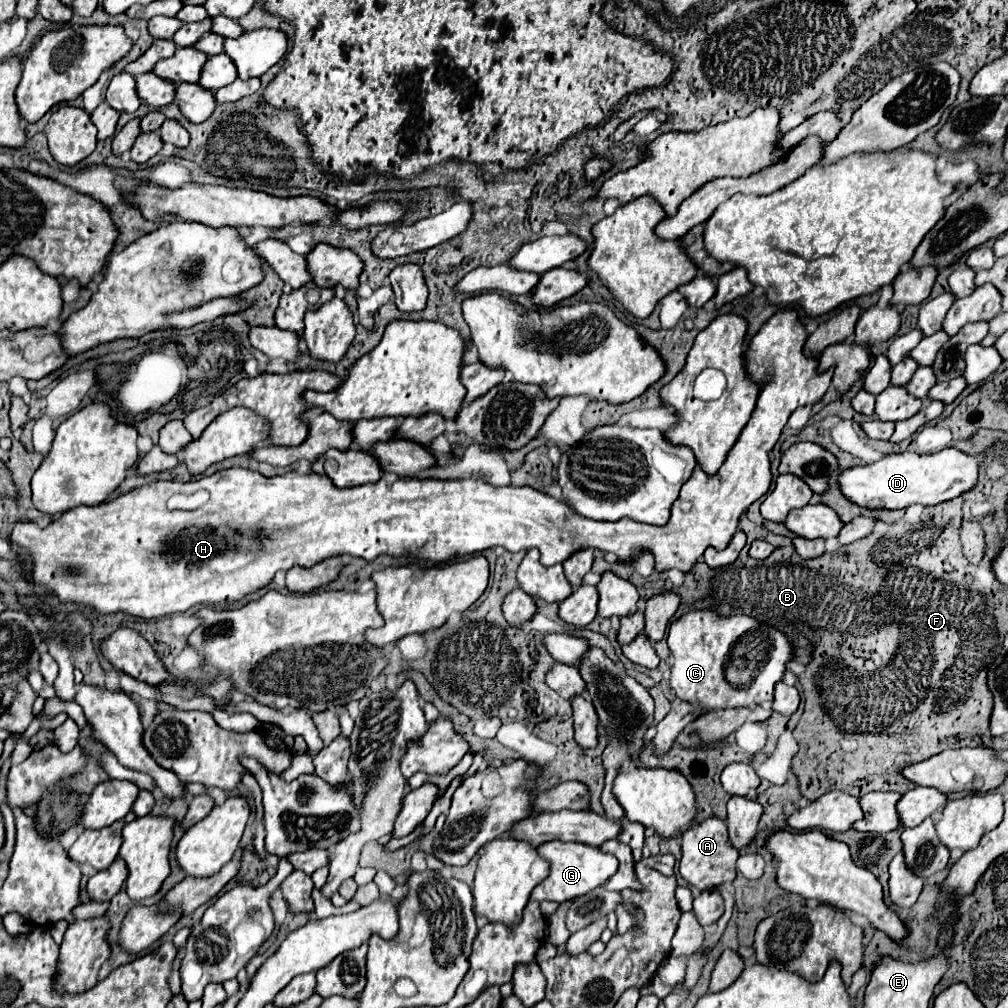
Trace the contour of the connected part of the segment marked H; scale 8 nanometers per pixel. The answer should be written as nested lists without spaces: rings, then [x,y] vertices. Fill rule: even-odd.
[[[779,310],[767,324],[751,338],[745,352],[745,368],[749,380],[761,386],[757,408],[751,420],[739,434],[735,446],[729,450],[723,466],[717,474],[707,476],[703,468],[695,468],[693,476],[683,484],[679,498],[673,504],[671,518],[665,526],[641,524],[635,520],[597,522],[579,516],[563,500],[551,498],[531,486],[501,486],[495,488],[485,480],[435,480],[435,478],[409,478],[375,484],[337,488],[331,478],[315,472],[299,474],[291,470],[283,476],[263,476],[245,468],[219,470],[211,476],[203,476],[191,482],[155,482],[135,488],[119,498],[101,502],[97,506],[77,506],[51,520],[49,526],[39,528],[35,522],[17,522],[9,536],[11,544],[31,554],[31,582],[59,598],[59,602],[73,602],[93,608],[99,614],[127,612],[139,618],[171,616],[185,612],[197,604],[229,606],[271,582],[277,570],[289,570],[293,566],[311,566],[331,556],[359,556],[375,560],[379,556],[415,556],[425,562],[443,564],[453,556],[465,556],[487,550],[491,546],[503,546],[509,552],[537,548],[545,566],[567,560],[575,550],[585,546],[599,548],[607,554],[615,554],[619,560],[631,560],[637,550],[649,550],[655,554],[655,568],[669,570],[679,568],[689,572],[707,546],[717,550],[727,548],[729,540],[737,532],[739,516],[761,498],[771,484],[769,452],[777,444],[781,430],[789,416],[807,404],[817,404],[831,386],[833,372],[819,374],[817,358],[803,356],[803,344],[807,332],[799,322],[795,310]]]

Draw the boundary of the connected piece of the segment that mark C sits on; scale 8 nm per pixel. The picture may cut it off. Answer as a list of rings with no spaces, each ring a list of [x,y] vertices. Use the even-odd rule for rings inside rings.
[[[689,612],[669,626],[669,650],[675,656],[669,686],[679,700],[699,704],[705,712],[719,708],[745,708],[773,700],[773,688],[783,678],[785,662],[791,658],[789,640],[775,628],[763,626],[751,616],[729,616],[721,618],[715,612]]]

